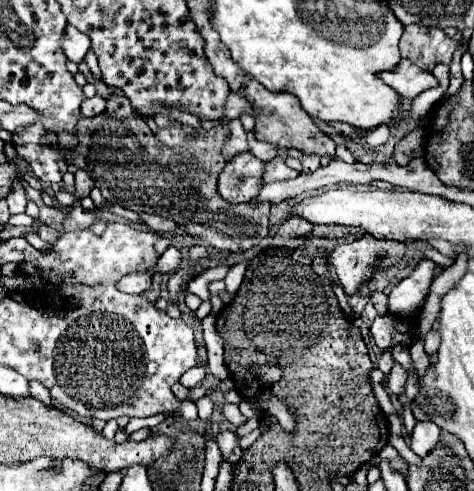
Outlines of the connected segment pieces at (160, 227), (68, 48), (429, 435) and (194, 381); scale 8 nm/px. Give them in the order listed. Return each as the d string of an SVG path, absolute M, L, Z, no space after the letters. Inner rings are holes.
M139 213L139 217L143 219L143 223L155 231L173 231L177 225L171 219L159 217L159 215L149 215L149 213Z
M67 25L61 43L63 43L63 51L67 53L69 61L79 63L79 61L85 59L85 53L87 53L87 49L91 45L91 39L87 35L83 35L81 31L77 31L75 27Z
M427 421L427 423L417 423L415 425L415 431L413 431L413 437L411 437L409 445L419 457L425 457L435 449L437 441L439 441L439 427L435 423Z
M194 367L186 371L180 378L179 382L186 388L195 387L206 375L205 367Z

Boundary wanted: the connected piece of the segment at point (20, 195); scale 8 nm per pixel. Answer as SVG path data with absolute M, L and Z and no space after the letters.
M15 185L17 189L11 191L11 195L5 199L7 205L9 205L9 213L11 215L17 215L17 213L25 213L25 205L27 205L27 197L25 197L25 189L23 185Z

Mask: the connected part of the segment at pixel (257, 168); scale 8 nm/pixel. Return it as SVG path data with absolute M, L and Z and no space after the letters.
M251 151L237 155L225 165L218 179L218 191L229 203L249 203L261 189L265 163L255 159Z

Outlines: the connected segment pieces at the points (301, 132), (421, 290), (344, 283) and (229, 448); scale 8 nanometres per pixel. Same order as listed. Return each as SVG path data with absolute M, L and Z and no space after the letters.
M251 79L247 83L243 93L245 93L247 101L257 111L257 115L255 115L255 131L257 131L259 139L273 143L279 149L299 149L303 155L319 155L319 157L327 155L331 159L337 159L335 141L329 135L325 135L313 123L313 119L301 109L299 101L293 95L289 95L289 93L271 93L261 83L257 83L255 79Z
M423 259L407 279L395 285L389 295L389 313L411 315L421 309L433 281L433 269L435 263L427 263L427 259Z
M363 235L361 239L355 239L353 243L339 243L335 247L335 251L329 255L329 263L333 265L335 273L337 273L337 281L339 285L345 289L347 295L355 295L361 291L361 287L371 281L375 277L375 271L379 269L389 269L393 265L397 265L403 257L405 257L405 243L399 241L379 241L371 235Z
M223 431L215 439L217 439L217 445L219 445L221 453L223 453L223 459L227 459L233 453L235 445L237 445L237 437L231 431Z

